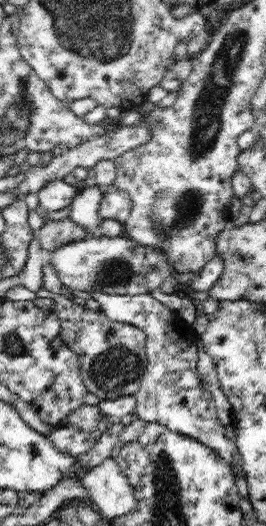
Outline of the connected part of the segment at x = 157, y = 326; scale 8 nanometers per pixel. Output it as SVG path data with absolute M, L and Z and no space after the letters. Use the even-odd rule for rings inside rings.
M87 289L91 298L100 303L100 310L113 321L126 323L145 332L147 365L140 387L135 394L136 411L143 422L155 422L170 431L181 433L213 449L233 468L240 468L241 454L236 443L217 417L217 409L211 391L195 369L197 365L197 340L199 336L191 325L172 313L163 303L150 294L127 295L101 293Z

